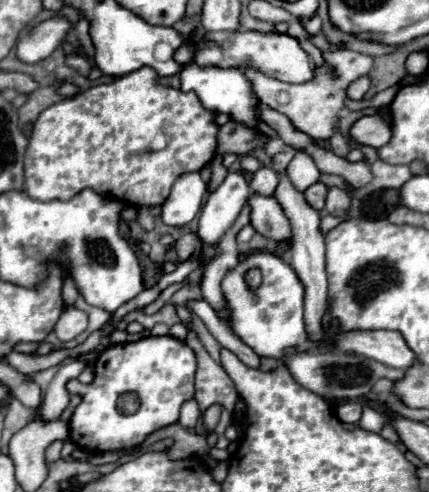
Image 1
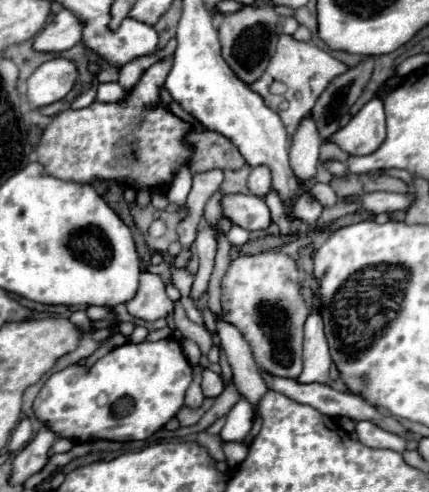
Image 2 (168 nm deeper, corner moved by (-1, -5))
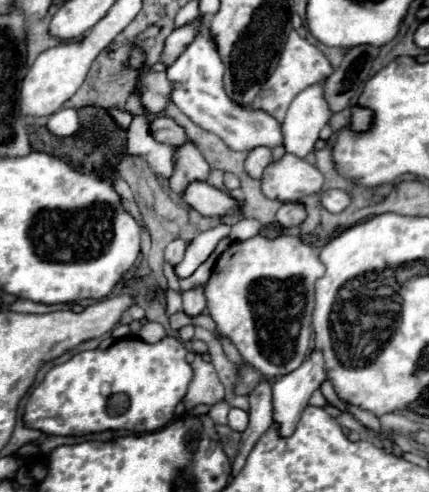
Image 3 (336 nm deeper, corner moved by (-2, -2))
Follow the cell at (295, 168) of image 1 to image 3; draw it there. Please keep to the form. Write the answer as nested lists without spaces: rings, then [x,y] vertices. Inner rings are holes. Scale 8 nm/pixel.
[[[320,80],[302,90],[290,104],[282,122],[282,136],[286,152],[304,158],[312,152],[320,130],[328,124],[332,112],[324,98],[324,82]]]

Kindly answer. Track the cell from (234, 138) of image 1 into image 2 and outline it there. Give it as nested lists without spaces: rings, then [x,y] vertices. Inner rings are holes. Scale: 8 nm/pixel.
[[[191,131],[185,141],[195,147],[189,161],[191,173],[205,173],[209,169],[239,169],[245,165],[239,149],[221,133]]]

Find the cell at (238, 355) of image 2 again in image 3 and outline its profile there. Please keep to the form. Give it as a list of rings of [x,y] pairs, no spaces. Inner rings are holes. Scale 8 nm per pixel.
[[[262,380],[250,394],[250,424],[248,428],[242,432],[242,442],[238,448],[238,454],[234,458],[232,464],[232,474],[236,476],[244,464],[246,458],[250,454],[250,450],[256,446],[256,442],[260,440],[260,436],[272,426],[272,386]]]

